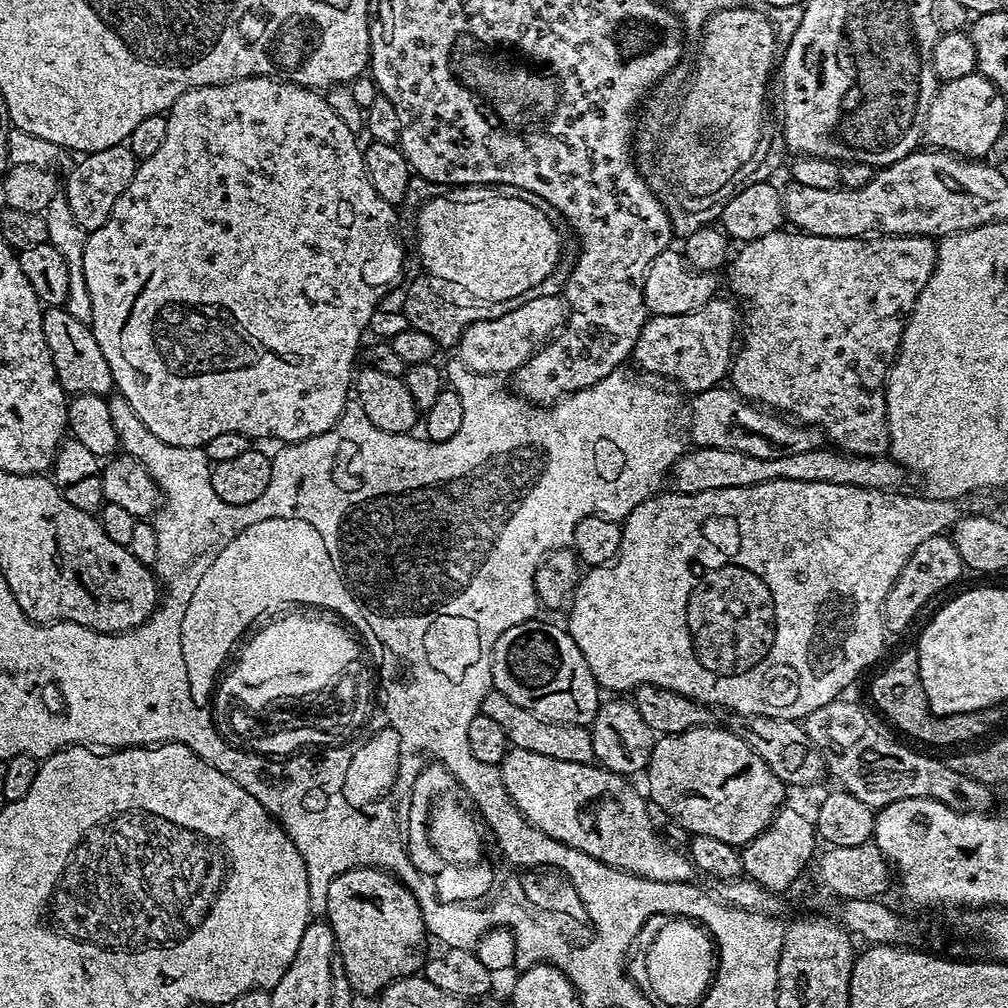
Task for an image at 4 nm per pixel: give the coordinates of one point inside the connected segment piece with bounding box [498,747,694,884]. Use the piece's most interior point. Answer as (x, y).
(584, 806)

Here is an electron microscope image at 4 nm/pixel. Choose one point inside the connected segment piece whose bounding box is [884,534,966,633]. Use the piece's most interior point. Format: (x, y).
(936, 564)

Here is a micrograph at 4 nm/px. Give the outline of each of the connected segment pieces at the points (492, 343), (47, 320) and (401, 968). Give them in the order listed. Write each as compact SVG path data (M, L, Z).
M560 296L532 299L518 310L502 318L474 322L462 334L458 345L458 359L470 370L487 376L503 377L520 367L543 348L566 324L566 304Z
M52 306L44 314L44 333L50 346L54 370L65 393L73 397L80 395L107 397L113 391L110 362L106 362L106 354L102 354L102 346L98 346L89 325L78 322L78 318L74 318L67 307Z
M355 868L346 870L346 874L338 874L338 878L330 882L326 922L332 928L336 939L335 951L339 963L346 970L353 993L375 997L390 982L403 976L417 975L426 963L426 929L420 907L411 890L391 872L383 872L381 868Z

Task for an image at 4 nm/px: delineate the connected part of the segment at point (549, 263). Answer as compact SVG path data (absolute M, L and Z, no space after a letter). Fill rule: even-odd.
M520 194L504 195L508 196L484 196L481 200L451 200L448 196L436 196L426 201L416 216L415 247L420 253L423 271L430 276L446 278L446 282L458 283L481 298L494 300L517 297L538 286L560 260L560 236L547 216L549 213L539 203Z

